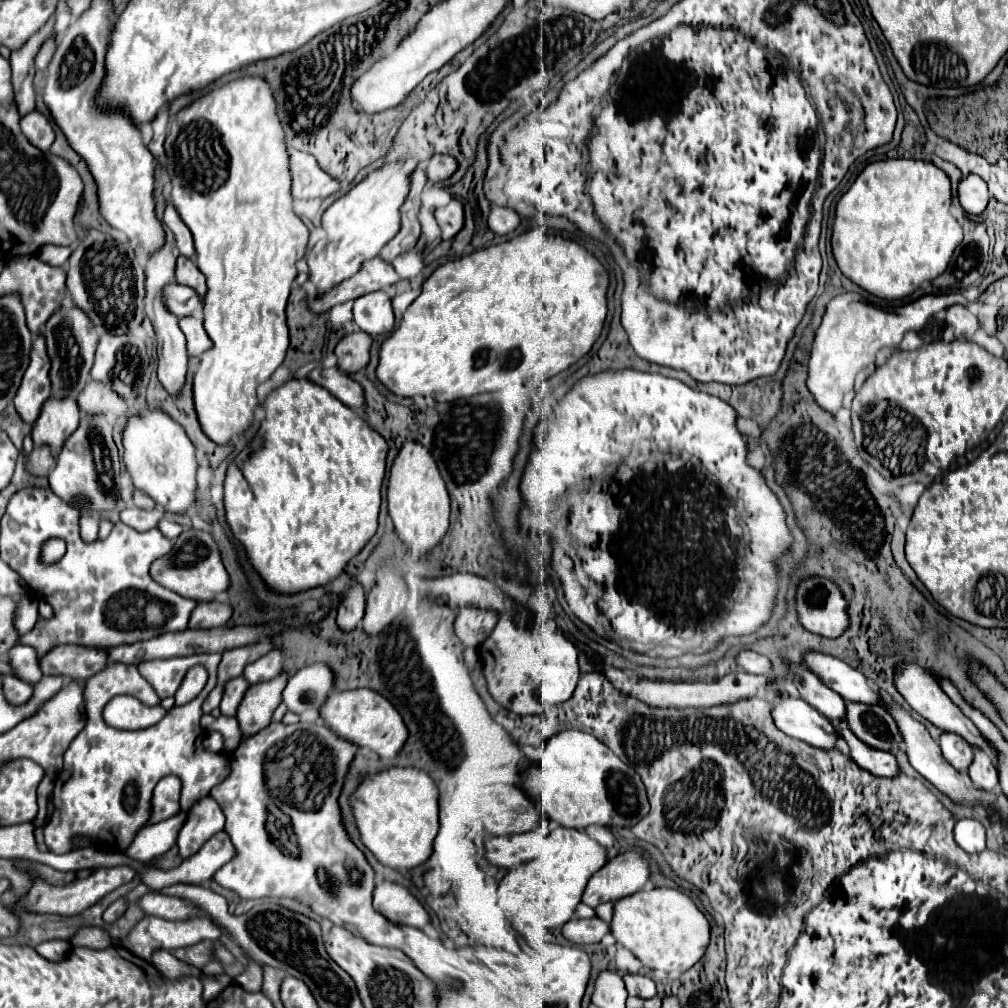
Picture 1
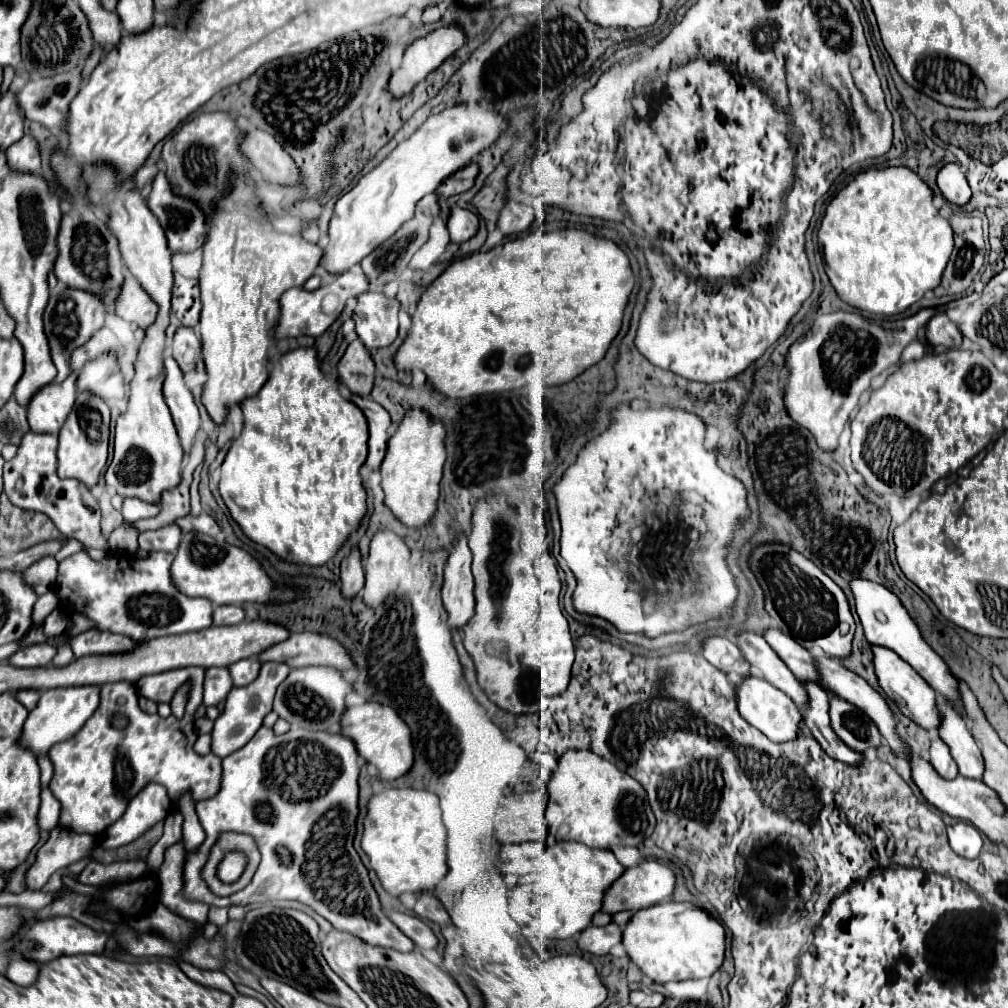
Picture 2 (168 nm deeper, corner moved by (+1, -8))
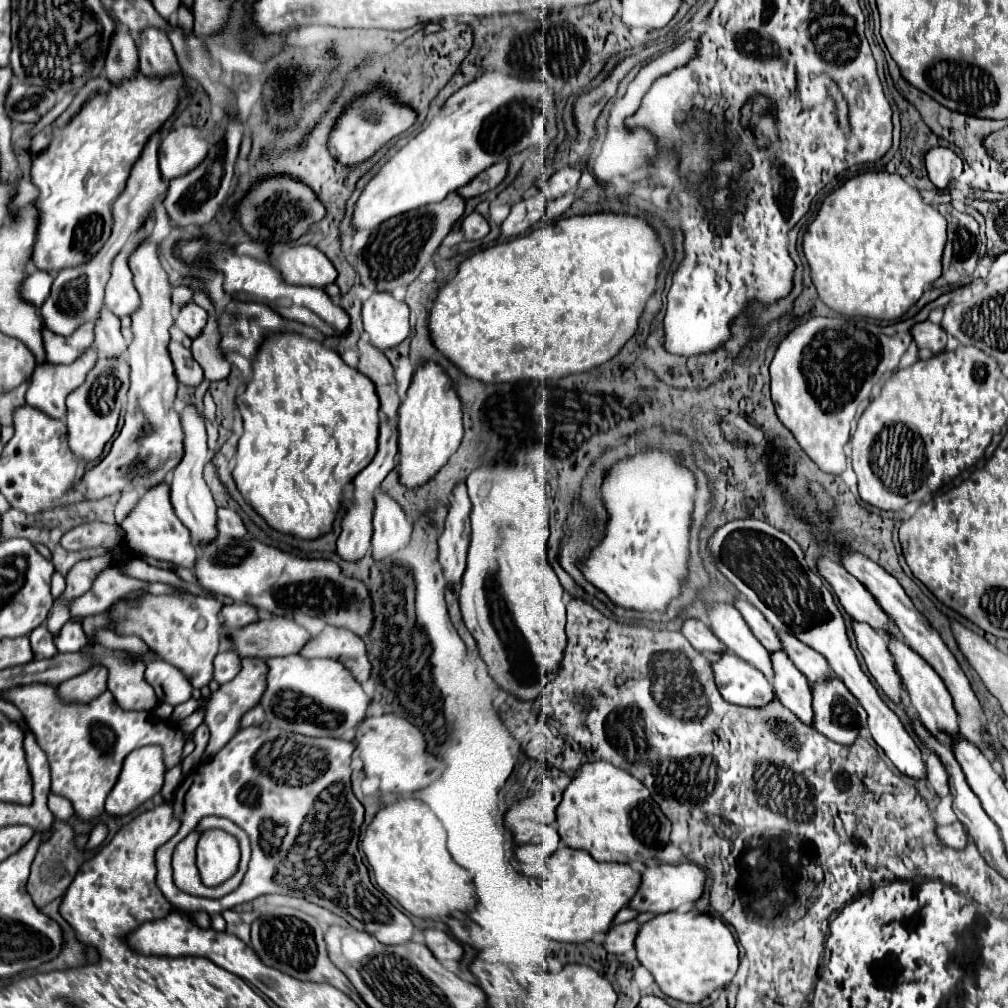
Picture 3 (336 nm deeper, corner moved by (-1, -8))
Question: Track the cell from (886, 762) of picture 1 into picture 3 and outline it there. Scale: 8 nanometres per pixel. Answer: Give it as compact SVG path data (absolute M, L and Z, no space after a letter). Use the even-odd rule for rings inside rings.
M775 652L771 654L771 660L775 664L775 680L773 688L779 696L779 702L785 704L803 724L813 726L813 696L811 696L811 684L809 680L791 664L787 654Z

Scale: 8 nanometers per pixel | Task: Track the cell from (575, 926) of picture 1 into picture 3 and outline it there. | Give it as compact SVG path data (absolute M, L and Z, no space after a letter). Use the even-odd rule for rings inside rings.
M635 920L619 924L619 926L611 926L605 932L603 948L607 952L611 952L611 954L623 954L623 952L631 950L633 948L633 940L637 936L637 930L639 930L639 924Z

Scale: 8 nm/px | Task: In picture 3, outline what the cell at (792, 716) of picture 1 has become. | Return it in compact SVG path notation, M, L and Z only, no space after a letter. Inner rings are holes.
M729 652L721 654L721 660L713 662L713 672L717 688L729 704L765 708L777 698L773 684L757 668Z

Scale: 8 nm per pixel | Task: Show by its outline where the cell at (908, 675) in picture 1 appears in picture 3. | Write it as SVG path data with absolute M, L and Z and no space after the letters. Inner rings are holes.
M853 622L853 630L857 636L857 646L865 658L865 664L867 664L871 676L877 680L879 688L895 704L903 704L907 698L907 692L905 692L903 680L895 668L895 660L889 652L887 638L883 634L871 630L871 626L859 624L859 622Z

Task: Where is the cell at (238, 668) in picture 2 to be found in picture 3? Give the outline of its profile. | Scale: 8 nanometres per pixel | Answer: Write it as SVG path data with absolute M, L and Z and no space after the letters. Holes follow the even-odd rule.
M227 650L227 652L219 652L219 656L215 658L215 680L219 684L227 684L229 680L233 680L239 674L241 668L241 658L235 656L235 652Z

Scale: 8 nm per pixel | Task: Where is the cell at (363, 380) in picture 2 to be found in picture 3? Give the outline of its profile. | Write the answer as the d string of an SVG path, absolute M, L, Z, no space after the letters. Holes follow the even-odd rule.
M359 342L357 370L375 384L375 392L381 402L381 412L389 420L395 420L397 408L399 408L399 396L395 392L393 366L385 358L385 354L381 350L377 350L375 346L371 346L369 342Z

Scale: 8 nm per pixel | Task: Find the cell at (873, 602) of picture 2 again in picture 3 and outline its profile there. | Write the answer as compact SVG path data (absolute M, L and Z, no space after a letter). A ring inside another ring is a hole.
M829 558L819 560L819 574L831 584L841 606L847 610L847 614L851 614L853 620L865 622L883 634L891 634L893 620L879 606L875 596L859 580L855 580L855 576Z

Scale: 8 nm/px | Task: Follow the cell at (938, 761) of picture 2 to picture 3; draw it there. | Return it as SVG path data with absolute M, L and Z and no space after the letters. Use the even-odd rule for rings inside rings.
M931 752L927 758L927 786L935 790L939 796L949 792L949 776L947 770L939 758L939 754Z

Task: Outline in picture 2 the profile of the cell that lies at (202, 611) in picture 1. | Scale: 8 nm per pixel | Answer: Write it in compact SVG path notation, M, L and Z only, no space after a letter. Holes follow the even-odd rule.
M217 606L213 612L215 626L233 626L245 620L245 610L241 606Z

